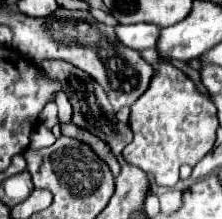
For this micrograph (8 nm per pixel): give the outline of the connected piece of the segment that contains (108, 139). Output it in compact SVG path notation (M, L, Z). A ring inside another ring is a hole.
M44 60L40 64L42 72L46 72L48 76L58 76L58 80L62 80L62 88L66 92L66 96L70 98L70 104L74 108L74 116L72 116L72 122L78 126L78 128L84 128L88 132L92 132L94 136L98 136L100 140L104 140L106 144L110 144L110 150L114 152L114 156L120 156L124 146L130 144L132 140L132 130L128 124L116 120L116 114L110 106L110 102L106 100L104 96L104 90L96 84L94 78L90 78L86 72L82 72L80 68L72 66L70 62L66 60Z

